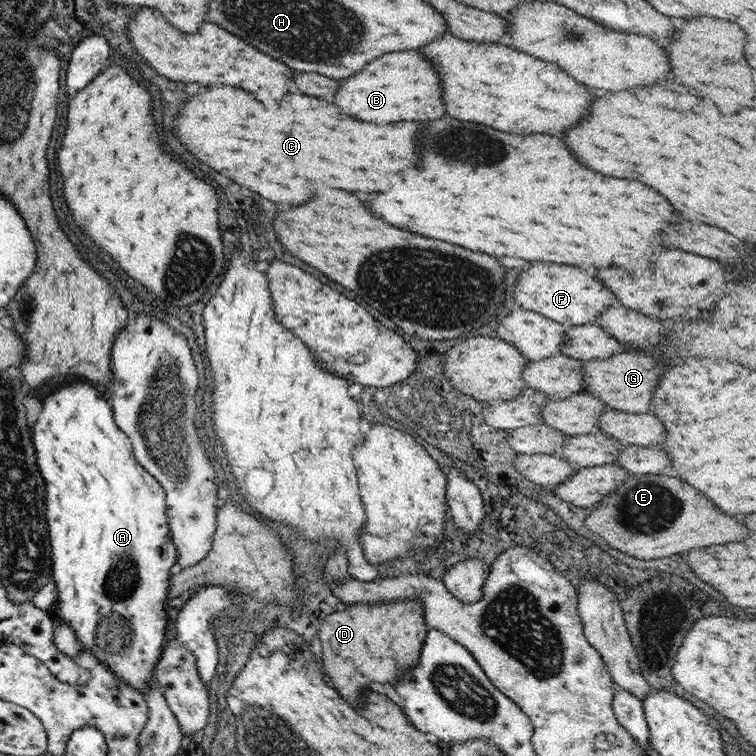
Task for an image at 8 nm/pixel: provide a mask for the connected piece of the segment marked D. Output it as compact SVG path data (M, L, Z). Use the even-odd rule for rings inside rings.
M405 599L386 603L350 603L344 611L335 611L321 621L317 637L321 642L321 662L325 676L337 690L337 684L353 692L339 692L353 708L359 706L359 686L370 682L391 684L420 656L426 630L419 599ZM339 658L339 664L337 664Z

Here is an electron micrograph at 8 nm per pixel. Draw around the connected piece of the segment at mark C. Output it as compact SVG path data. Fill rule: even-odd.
M215 88L191 98L181 112L175 116L175 132L179 142L199 158L209 168L227 176L229 180L245 186L247 190L257 192L261 198L281 204L301 204L307 202L313 194L313 182L327 184L341 190L359 190L359 192L381 192L389 190L393 176L399 172L409 172L417 164L419 152L415 146L415 134L423 128L419 122L395 122L387 126L375 126L369 122L359 122L341 114L337 106L303 94L289 94L281 98L277 106L265 106L245 94L245 90L235 88ZM371 178L371 184L363 180Z

